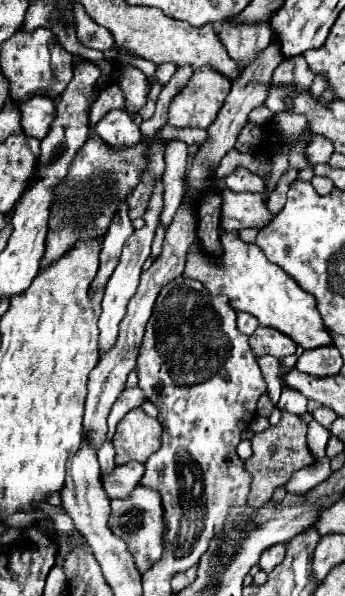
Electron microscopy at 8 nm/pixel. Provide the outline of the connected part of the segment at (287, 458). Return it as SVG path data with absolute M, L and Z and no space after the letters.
M282 413L282 421L276 427L270 427L262 433L254 433L252 437L252 449L254 455L246 461L246 469L252 475L252 491L248 495L248 505L252 507L260 507L260 503L264 505L276 487L286 485L288 479L292 477L292 473L296 473L302 467L308 467L314 457L306 447L306 425L300 421L298 415L292 413Z

